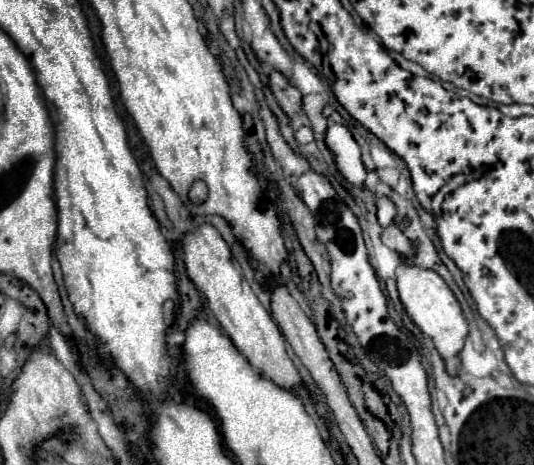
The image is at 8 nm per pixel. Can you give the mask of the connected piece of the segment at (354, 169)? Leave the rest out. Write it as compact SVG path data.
M332 123L326 131L326 145L336 157L338 171L356 187L364 185L366 169L360 161L360 147L344 125Z

